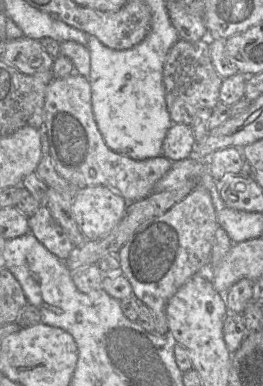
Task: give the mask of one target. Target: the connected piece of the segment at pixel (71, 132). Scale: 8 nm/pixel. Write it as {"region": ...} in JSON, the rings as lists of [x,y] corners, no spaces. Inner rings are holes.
{"region":[[[77,72],[52,79],[49,83],[45,94],[44,127],[48,136],[49,153],[60,176],[79,188],[108,187],[127,202],[149,196],[157,181],[170,170],[173,163],[162,155],[138,161],[111,150],[94,118],[89,79]]]}

